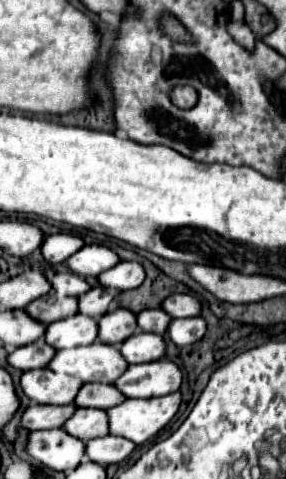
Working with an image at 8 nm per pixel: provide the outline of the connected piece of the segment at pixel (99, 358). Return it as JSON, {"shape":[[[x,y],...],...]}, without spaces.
{"shape":[[[96,340],[90,346],[56,352],[48,368],[56,374],[80,378],[82,382],[112,384],[128,368],[128,362],[122,358],[116,346]]]}

